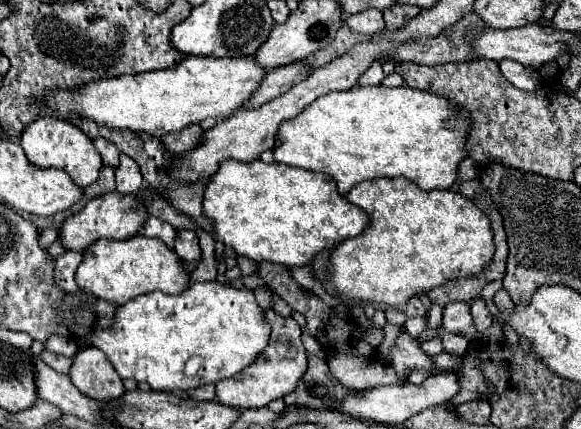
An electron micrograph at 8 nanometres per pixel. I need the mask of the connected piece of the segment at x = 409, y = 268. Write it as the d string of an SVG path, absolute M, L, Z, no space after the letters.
M373 179L353 187L345 199L361 207L369 217L369 227L357 237L345 239L331 249L327 281L333 285L341 299L379 303L401 309L411 297L431 291L445 281L479 275L485 263L493 257L493 233L489 217L477 209L467 197L453 191L421 191L409 179Z

